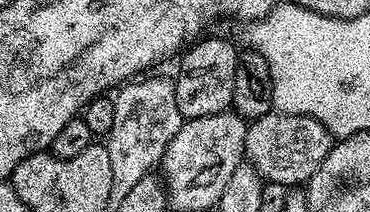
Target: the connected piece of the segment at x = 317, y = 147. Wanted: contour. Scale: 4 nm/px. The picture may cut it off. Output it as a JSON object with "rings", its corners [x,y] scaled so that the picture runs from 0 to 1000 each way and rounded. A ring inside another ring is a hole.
{"rings":[[[732,528],[684,561],[665,604],[665,708],[659,745],[719,858],[743,858],[789,887],[800,858],[824,868],[876,774],[876,736],[900,698],[903,637],[865,585],[865,566],[808,538]]]}

